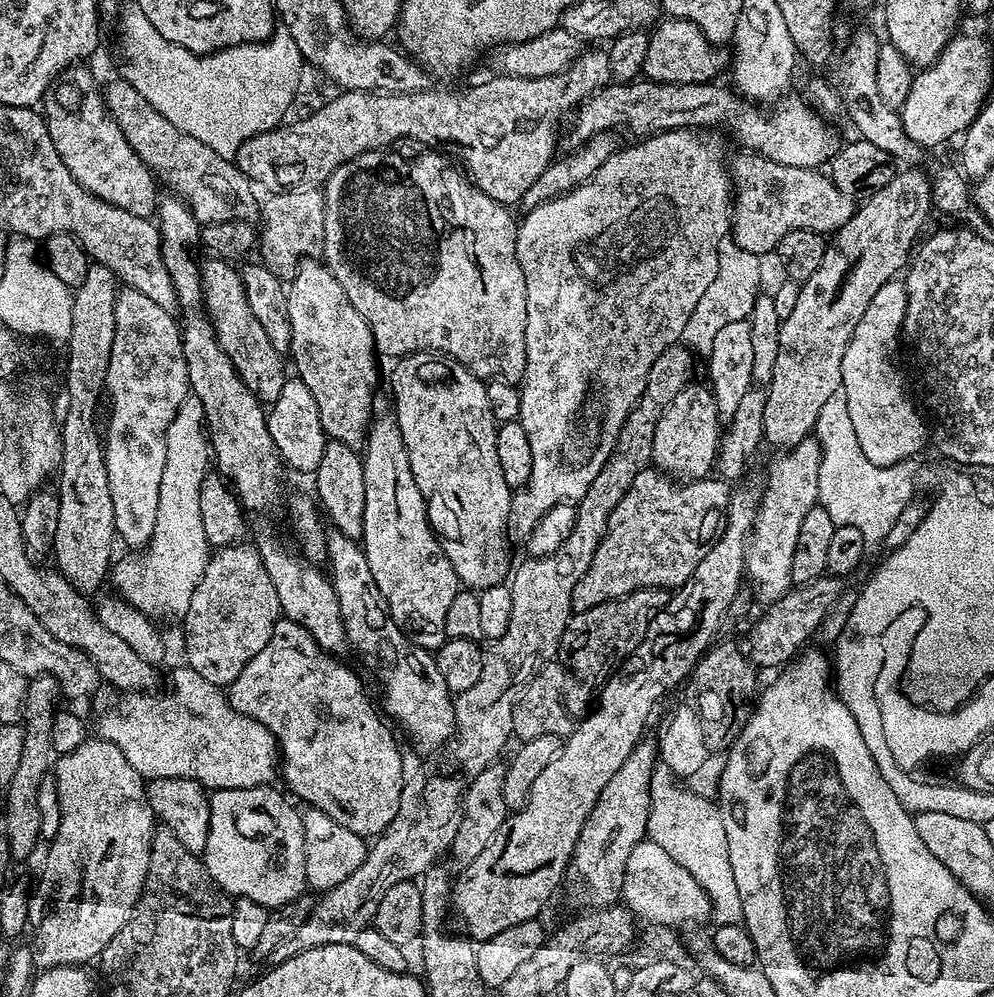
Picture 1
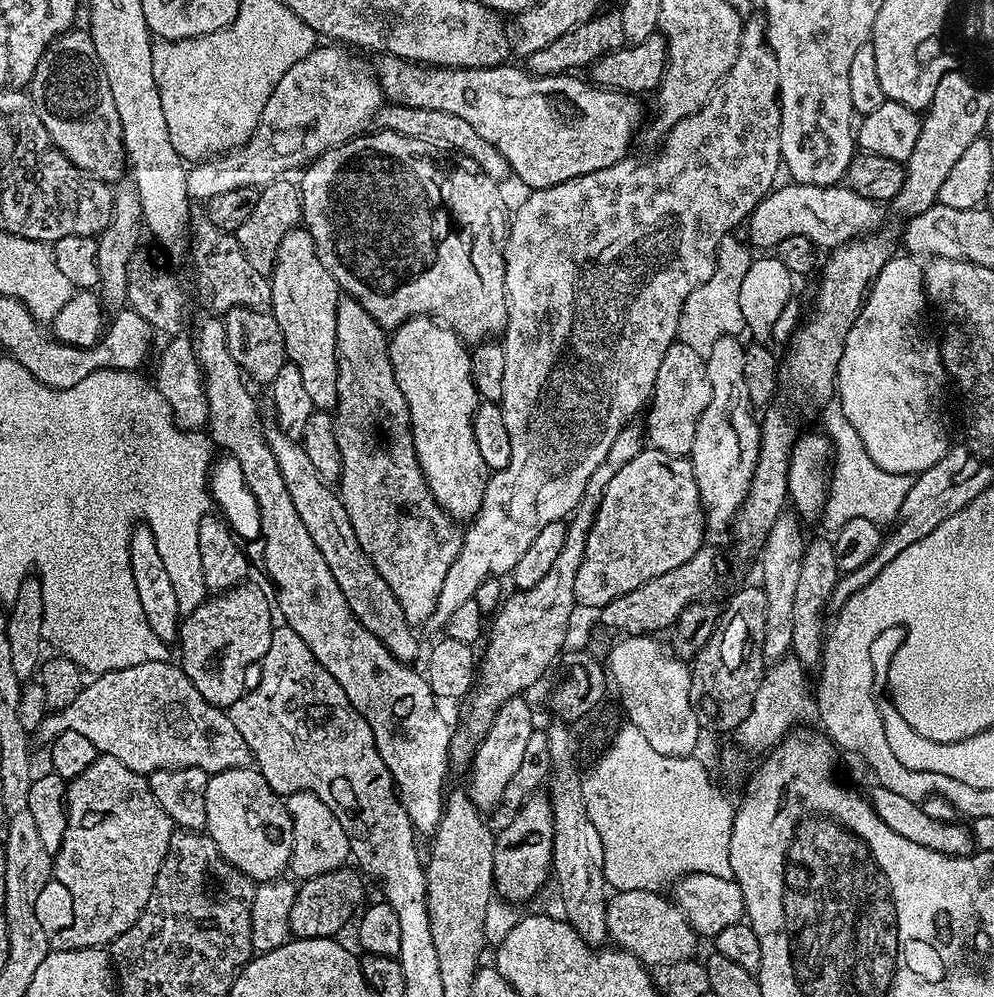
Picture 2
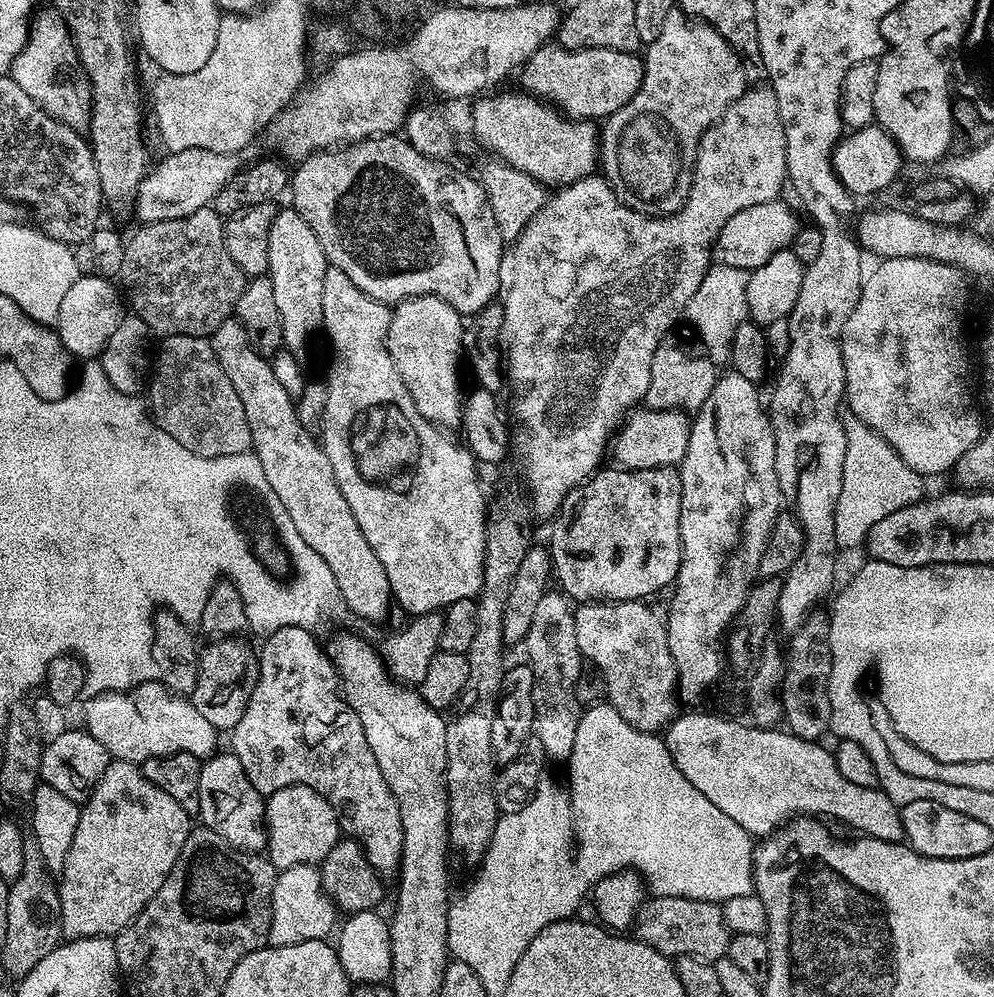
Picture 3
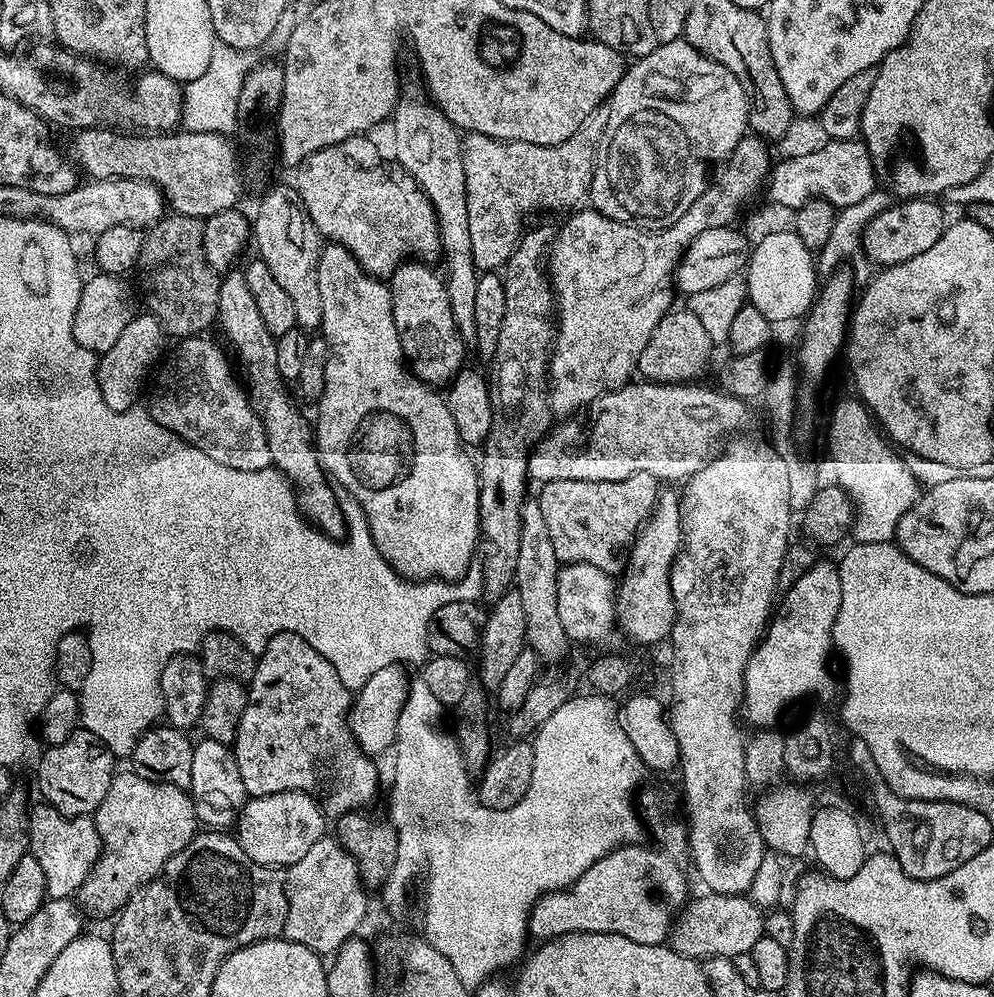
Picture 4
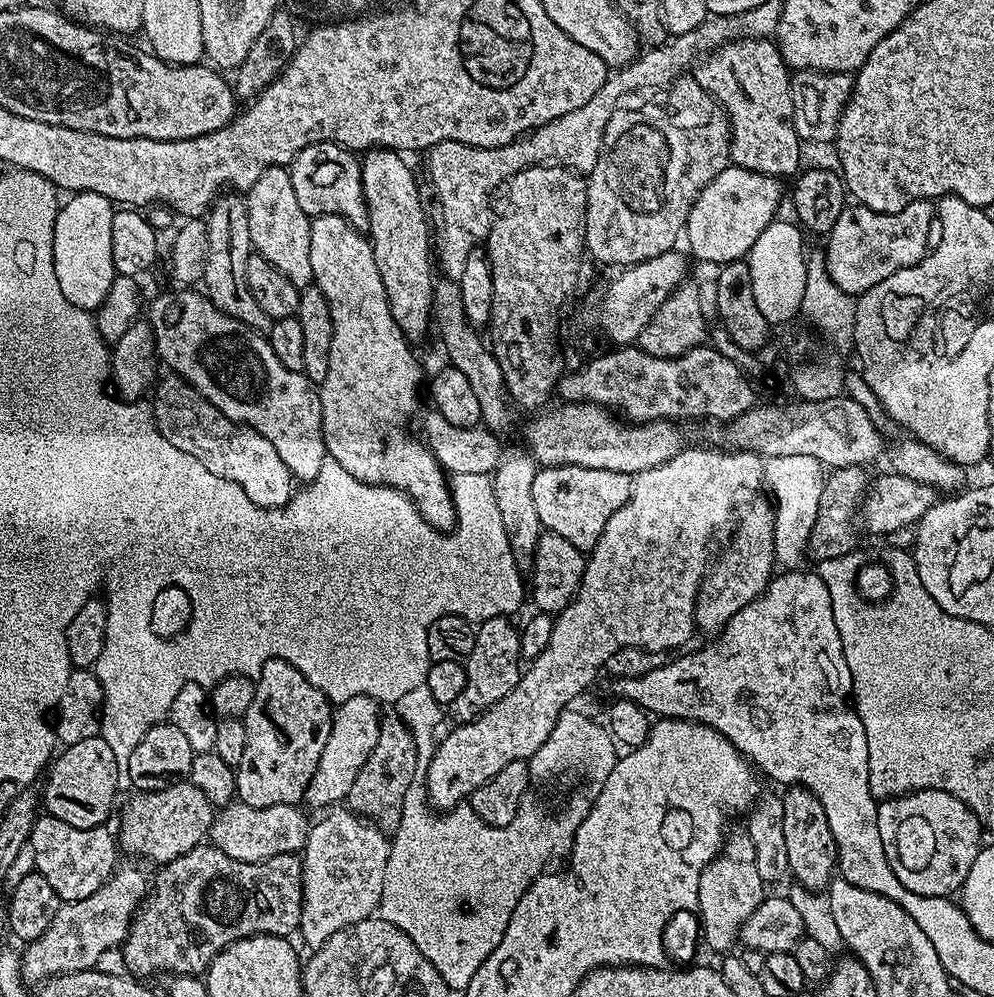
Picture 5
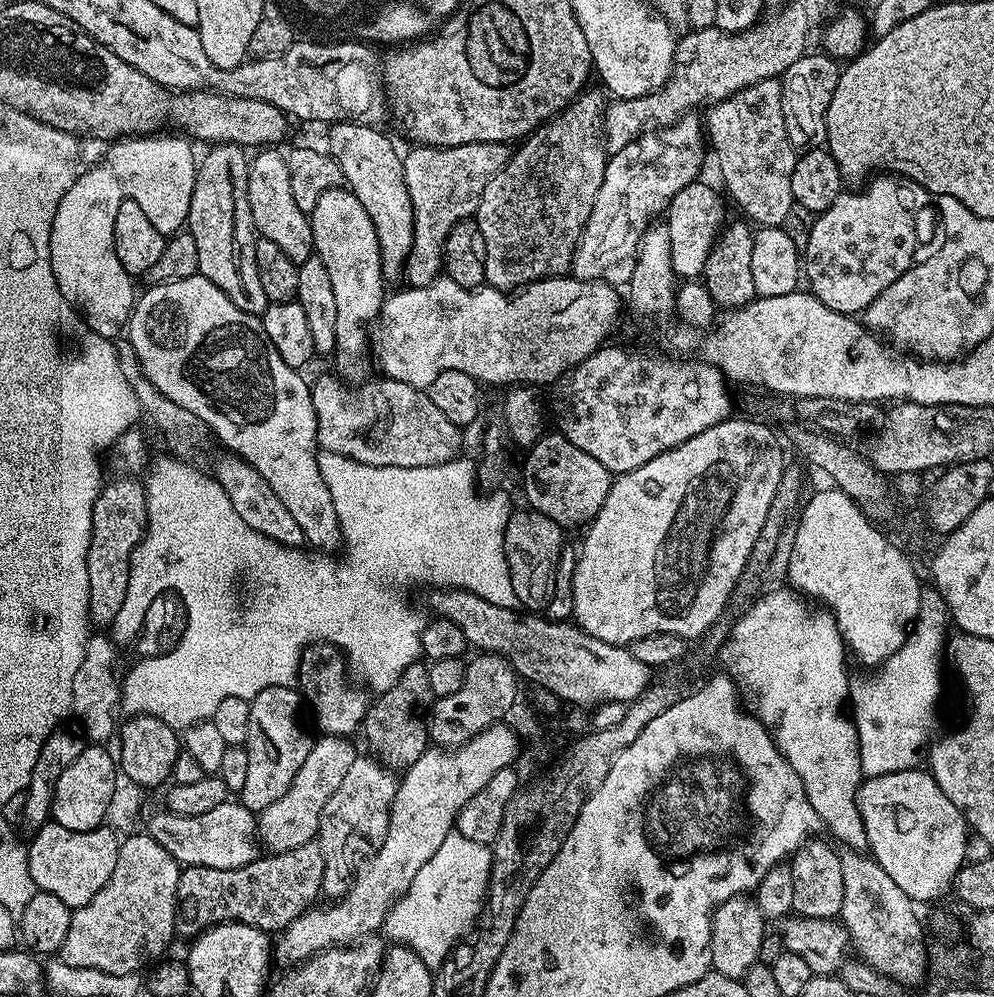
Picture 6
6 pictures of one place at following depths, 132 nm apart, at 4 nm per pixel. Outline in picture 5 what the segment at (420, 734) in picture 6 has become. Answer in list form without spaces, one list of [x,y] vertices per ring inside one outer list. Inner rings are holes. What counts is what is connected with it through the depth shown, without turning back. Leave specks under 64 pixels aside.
[[[385,717],[380,724],[378,740],[348,791],[348,810],[376,824],[386,834],[395,833],[401,824],[406,791],[417,779],[418,771],[416,743],[408,725],[399,717]]]

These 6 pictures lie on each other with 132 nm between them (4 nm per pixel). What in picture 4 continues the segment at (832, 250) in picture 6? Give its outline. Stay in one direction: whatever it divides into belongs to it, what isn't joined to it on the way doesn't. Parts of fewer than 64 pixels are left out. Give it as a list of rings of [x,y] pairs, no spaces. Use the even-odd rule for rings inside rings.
[[[904,198],[878,214],[862,233],[862,252],[865,252],[881,269],[893,268],[895,264],[918,258],[942,238],[946,227],[944,212],[932,198]]]

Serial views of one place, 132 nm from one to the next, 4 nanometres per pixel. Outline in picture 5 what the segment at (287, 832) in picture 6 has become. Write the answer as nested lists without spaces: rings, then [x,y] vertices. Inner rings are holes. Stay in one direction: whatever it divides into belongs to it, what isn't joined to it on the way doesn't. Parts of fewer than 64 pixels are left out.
[[[360,696],[350,698],[333,711],[330,738],[326,738],[326,747],[322,750],[318,770],[304,791],[304,800],[310,807],[324,810],[329,806],[339,805],[347,797],[360,767],[366,762],[378,740],[382,721],[380,709],[381,705],[370,696]]]

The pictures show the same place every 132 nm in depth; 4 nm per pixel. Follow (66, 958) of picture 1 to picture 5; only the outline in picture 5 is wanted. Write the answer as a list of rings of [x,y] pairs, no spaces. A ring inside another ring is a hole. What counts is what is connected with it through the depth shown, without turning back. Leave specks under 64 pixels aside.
[[[181,782],[153,792],[137,791],[135,795],[120,816],[118,844],[123,851],[125,848],[132,856],[141,856],[144,860],[153,860],[156,866],[163,866],[205,843],[212,827],[214,805],[198,786]]]

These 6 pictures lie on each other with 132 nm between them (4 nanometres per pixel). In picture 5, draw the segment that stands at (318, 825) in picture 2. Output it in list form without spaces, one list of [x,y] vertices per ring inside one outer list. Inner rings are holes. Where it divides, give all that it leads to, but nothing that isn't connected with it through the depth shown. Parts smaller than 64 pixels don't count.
[[[239,802],[223,805],[212,817],[211,843],[222,854],[230,854],[238,862],[269,860],[278,854],[296,854],[308,840],[310,820],[300,813],[295,804],[255,808]]]

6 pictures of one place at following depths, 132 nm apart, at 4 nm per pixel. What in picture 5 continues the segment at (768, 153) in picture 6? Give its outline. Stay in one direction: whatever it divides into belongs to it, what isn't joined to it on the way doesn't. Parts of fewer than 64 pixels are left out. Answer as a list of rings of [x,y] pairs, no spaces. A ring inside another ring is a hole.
[[[745,36],[723,44],[721,48],[705,55],[699,61],[694,78],[698,86],[702,86],[702,90],[709,92],[723,106],[724,112],[728,115],[728,130],[732,134],[730,160],[735,167],[777,178],[785,178],[784,176],[792,178],[801,171],[802,141],[800,135],[794,130],[794,102],[792,101],[790,69],[780,57],[780,50],[771,39]]]

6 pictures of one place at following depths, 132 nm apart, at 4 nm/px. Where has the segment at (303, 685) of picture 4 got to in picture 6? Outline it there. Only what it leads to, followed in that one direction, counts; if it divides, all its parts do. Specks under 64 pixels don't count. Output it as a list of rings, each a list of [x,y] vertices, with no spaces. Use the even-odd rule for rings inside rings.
[[[270,686],[250,701],[250,730],[246,745],[250,767],[246,773],[246,786],[242,786],[238,800],[253,814],[266,810],[270,802],[278,802],[278,798],[290,790],[298,766],[302,766],[306,754],[310,754],[314,740],[300,725],[300,704],[301,693],[295,687],[286,686]]]

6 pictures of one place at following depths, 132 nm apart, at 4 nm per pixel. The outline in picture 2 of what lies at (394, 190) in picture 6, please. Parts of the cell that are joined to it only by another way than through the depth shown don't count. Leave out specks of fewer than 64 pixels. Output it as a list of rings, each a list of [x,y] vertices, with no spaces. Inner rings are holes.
[[[415,316],[407,320],[391,333],[388,342],[390,366],[394,370],[394,378],[398,382],[398,390],[406,398],[406,406],[410,410],[412,437],[414,438],[416,457],[420,462],[429,490],[440,504],[441,510],[447,512],[457,522],[470,522],[478,514],[482,506],[482,498],[486,494],[486,486],[490,469],[482,462],[482,454],[478,450],[478,442],[474,442],[474,416],[482,399],[475,388],[472,377],[472,357],[459,336],[434,320],[430,316]]]

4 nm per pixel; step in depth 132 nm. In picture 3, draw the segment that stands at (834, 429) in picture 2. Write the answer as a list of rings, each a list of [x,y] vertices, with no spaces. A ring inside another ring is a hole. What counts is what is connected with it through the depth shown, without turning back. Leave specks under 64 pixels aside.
[[[845,411],[840,417],[846,434],[846,462],[842,470],[842,494],[834,510],[834,534],[837,549],[856,548],[865,543],[874,526],[882,518],[902,510],[902,506],[925,499],[925,477],[915,472],[879,434],[855,414]]]

